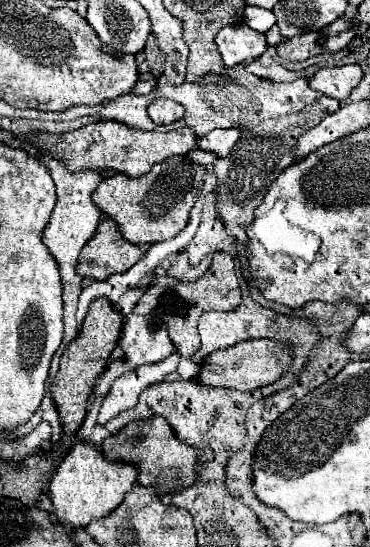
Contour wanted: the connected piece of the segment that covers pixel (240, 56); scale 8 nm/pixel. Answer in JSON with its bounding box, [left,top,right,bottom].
[215,24,267,66]

